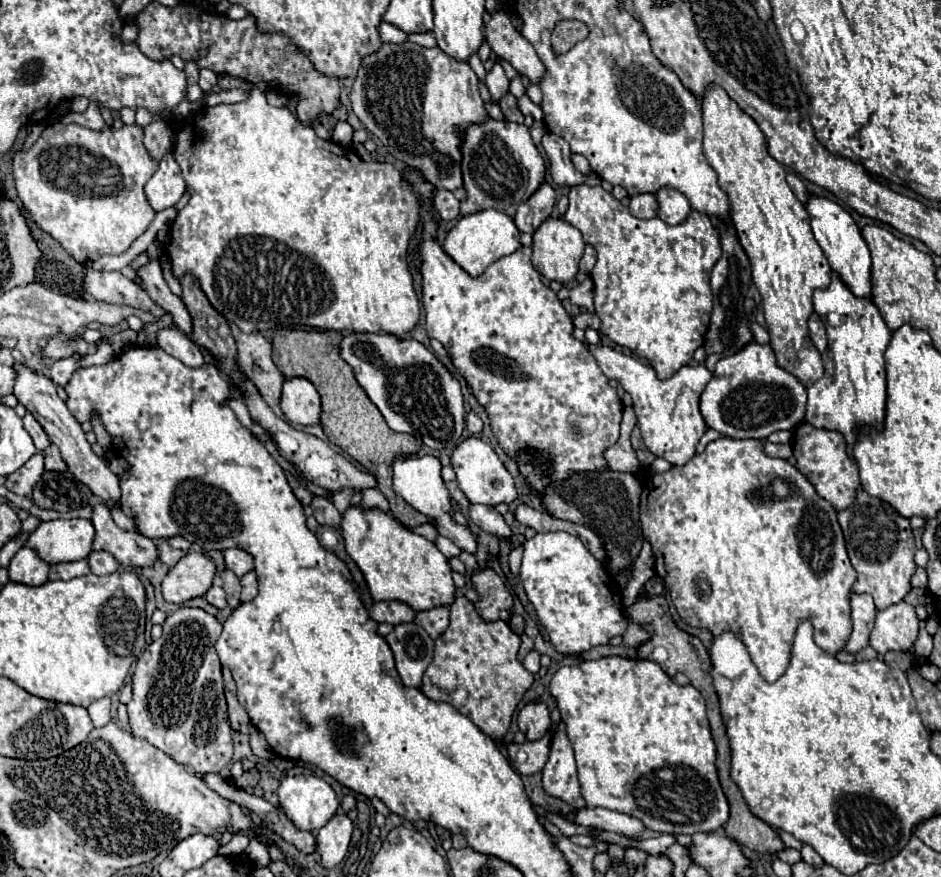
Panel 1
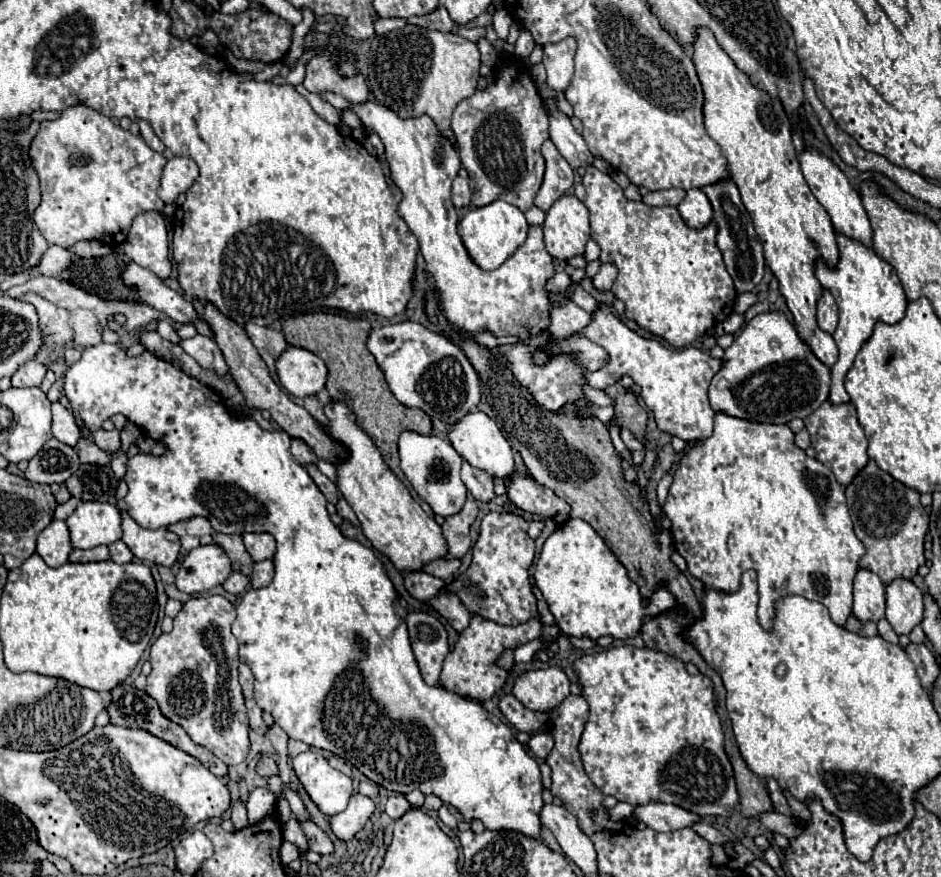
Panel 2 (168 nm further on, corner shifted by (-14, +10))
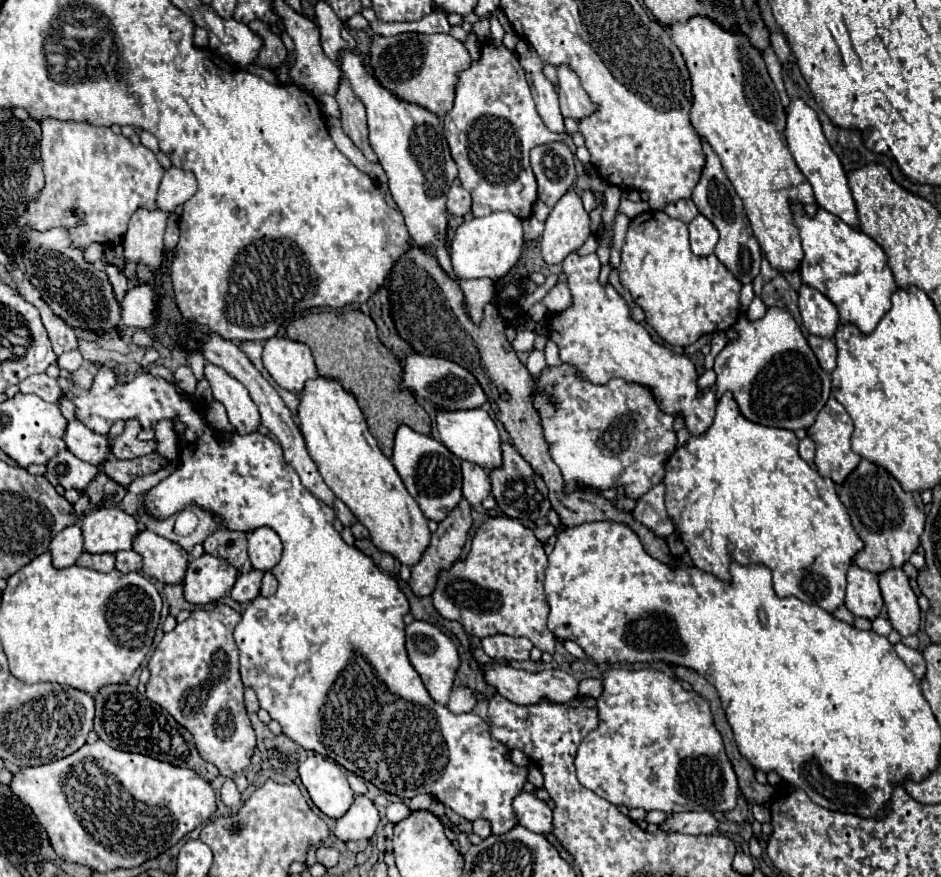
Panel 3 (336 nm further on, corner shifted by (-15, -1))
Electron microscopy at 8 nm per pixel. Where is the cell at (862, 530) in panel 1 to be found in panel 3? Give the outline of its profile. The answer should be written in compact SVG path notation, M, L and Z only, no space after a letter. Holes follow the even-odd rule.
M861 460L855 472L851 472L843 482L839 498L851 516L857 536L865 544L863 552L855 556L855 564L859 568L881 574L889 568L901 568L905 562L909 562L911 554L921 544L921 534L925 528L925 506L921 502L921 494L917 502L917 494L905 492L887 470L869 460Z

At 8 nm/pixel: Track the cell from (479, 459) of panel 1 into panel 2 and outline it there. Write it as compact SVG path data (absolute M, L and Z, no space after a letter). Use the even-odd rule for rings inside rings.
M470 411L466 413L466 417L458 419L454 425L448 425L448 437L452 447L474 467L490 473L492 477L498 479L506 479L508 475L512 475L514 471L514 455L512 449L508 445L508 441L504 439L502 431L498 429L498 425L482 411Z

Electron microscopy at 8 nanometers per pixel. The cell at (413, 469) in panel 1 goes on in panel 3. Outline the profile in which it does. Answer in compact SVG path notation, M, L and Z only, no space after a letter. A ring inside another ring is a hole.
M399 426L395 434L395 448L393 448L391 462L397 468L409 494L419 504L425 518L441 522L463 498L461 496L461 460L431 436L423 436L411 430L409 426Z

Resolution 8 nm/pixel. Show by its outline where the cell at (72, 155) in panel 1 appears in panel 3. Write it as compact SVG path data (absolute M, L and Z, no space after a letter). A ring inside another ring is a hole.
M41 120L41 164L45 172L45 188L41 190L39 198L29 204L27 214L17 220L21 228L33 228L37 232L47 232L51 228L65 228L69 232L69 240L73 248L89 248L93 242L103 246L117 246L121 244L127 222L135 210L147 208L157 210L157 188L165 174L161 164L157 162L155 154L145 146L133 146L121 134L113 134L111 128L93 126L89 122L61 122L61 120Z

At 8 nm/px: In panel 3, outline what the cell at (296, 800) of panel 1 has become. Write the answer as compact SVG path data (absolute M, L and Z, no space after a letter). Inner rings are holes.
M311 754L299 764L299 776L313 804L329 818L341 818L353 804L353 790L341 766L321 754Z

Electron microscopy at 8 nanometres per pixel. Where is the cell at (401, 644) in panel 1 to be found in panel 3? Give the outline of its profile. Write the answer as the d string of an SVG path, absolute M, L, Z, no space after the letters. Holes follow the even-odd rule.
M413 620L407 626L407 654L409 660L413 664L413 668L417 670L417 674L421 676L427 692L431 694L431 698L437 704L447 704L451 688L453 688L453 680L455 680L455 672L459 666L459 656L457 656L457 648L451 642L451 638L447 638L437 626L429 624L429 622L421 622L421 620Z

